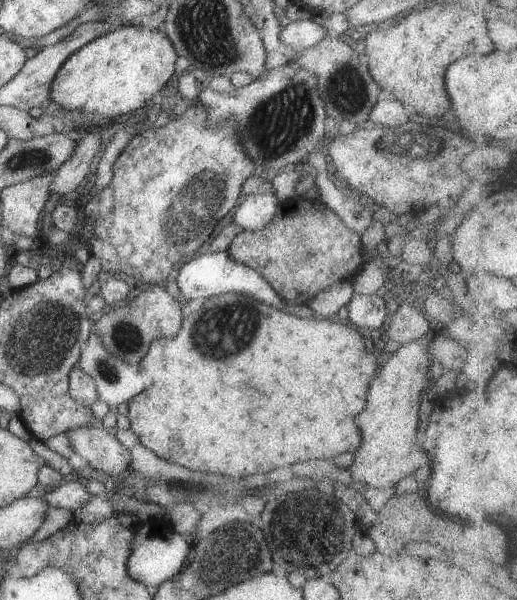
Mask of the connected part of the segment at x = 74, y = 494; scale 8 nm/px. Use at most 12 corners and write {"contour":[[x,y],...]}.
{"contour":[[70,477],[42,498],[49,507],[83,512],[93,496]]}

